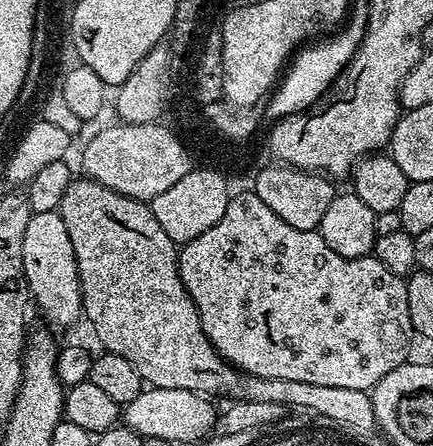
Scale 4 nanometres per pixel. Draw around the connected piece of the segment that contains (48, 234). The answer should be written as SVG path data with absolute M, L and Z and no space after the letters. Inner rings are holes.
M58 211L36 212L32 215L25 231L23 278L27 281L34 307L36 304L43 311L49 323L63 328L80 319L83 299L77 258L73 254L73 242L69 242L69 230L65 230L65 222L59 217Z

